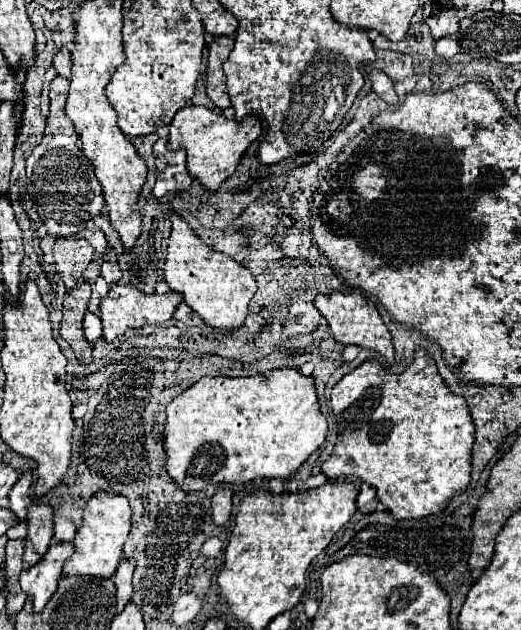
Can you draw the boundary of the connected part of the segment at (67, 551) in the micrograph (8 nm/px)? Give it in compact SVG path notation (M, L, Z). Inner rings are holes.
M53 542L47 554L35 566L21 572L21 588L27 596L33 596L33 612L39 614L57 590L63 564L71 556L71 550L71 542Z

